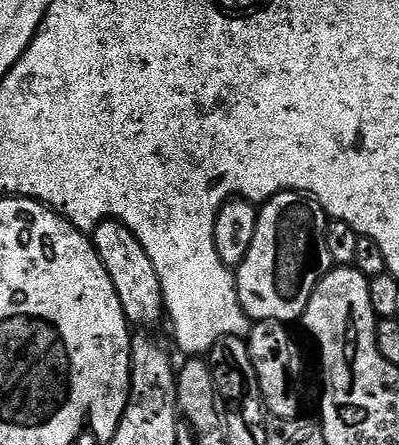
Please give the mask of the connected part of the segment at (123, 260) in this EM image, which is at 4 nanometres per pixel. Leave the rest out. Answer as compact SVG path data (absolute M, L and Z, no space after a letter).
M100 221L91 234L91 240L107 275L111 275L111 283L115 283L115 291L119 295L119 303L123 303L125 317L130 326L151 325L163 317L165 313L165 296L159 283L159 275L155 271L155 263L143 251L143 243L135 239L135 235L122 221Z

